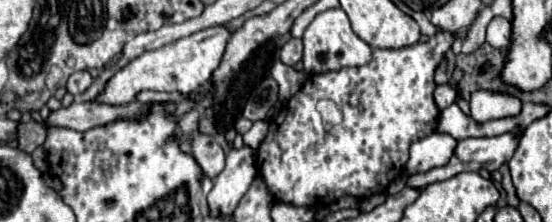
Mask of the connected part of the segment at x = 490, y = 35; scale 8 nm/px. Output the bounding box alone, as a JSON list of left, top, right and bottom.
[486,17,510,49]

